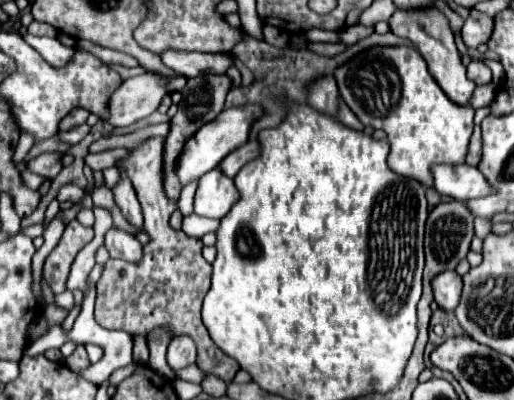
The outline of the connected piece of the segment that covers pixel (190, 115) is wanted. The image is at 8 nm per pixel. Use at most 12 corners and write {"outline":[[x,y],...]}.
{"outline":[[190,77],[164,143],[164,189],[178,199],[176,159],[224,109],[230,77]]}

